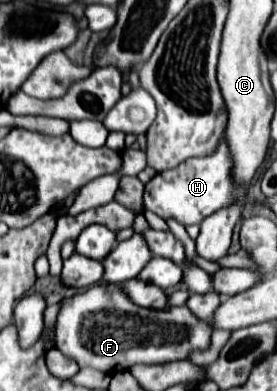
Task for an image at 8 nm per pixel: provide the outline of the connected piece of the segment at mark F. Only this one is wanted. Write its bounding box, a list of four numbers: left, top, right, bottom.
[56,284,210,374]

